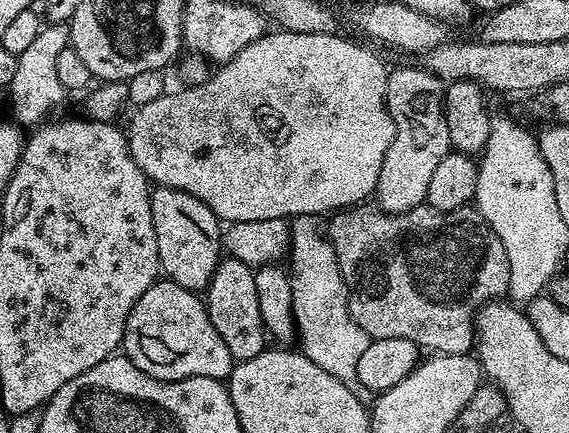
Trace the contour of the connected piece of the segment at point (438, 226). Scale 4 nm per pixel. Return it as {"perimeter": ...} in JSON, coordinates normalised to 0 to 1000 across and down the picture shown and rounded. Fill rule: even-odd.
{"perimeter":[[[641,471],[629,478],[615,478],[587,492],[576,510],[573,543],[587,568],[589,589],[599,619],[601,637],[612,658],[612,707],[615,730],[636,764],[650,783],[715,783],[736,797],[738,806],[754,806],[759,815],[786,820],[814,820],[826,815],[835,799],[833,744],[844,709],[854,697],[877,693],[895,672],[895,591],[888,591],[888,564],[859,527],[859,517],[830,478],[819,476],[800,485],[768,485],[749,471],[721,483],[708,492],[677,492],[663,476]]]}

